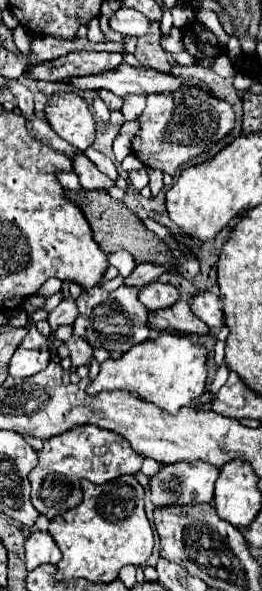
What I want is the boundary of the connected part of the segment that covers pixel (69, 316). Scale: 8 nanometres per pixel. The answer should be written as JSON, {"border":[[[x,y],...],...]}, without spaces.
{"border":[[[73,298],[61,300],[61,304],[53,312],[49,312],[49,316],[47,316],[47,322],[51,326],[51,332],[55,332],[63,324],[73,324],[75,322],[75,316],[77,316],[75,300]]]}

